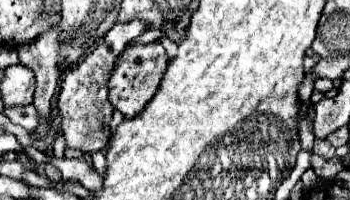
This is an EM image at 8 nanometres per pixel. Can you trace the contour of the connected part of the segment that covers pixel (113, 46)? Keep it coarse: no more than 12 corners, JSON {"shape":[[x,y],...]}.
{"shape":[[116,24],[68,74],[58,94],[68,148],[108,144],[108,78],[128,42],[148,30]]}

